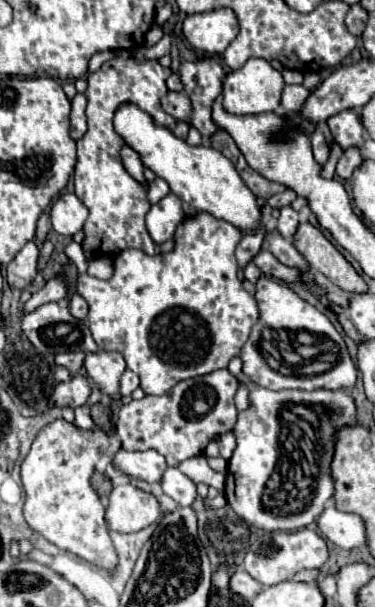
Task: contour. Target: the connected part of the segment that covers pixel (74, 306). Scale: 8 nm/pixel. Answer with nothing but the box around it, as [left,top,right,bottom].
[69,294,87,320]

